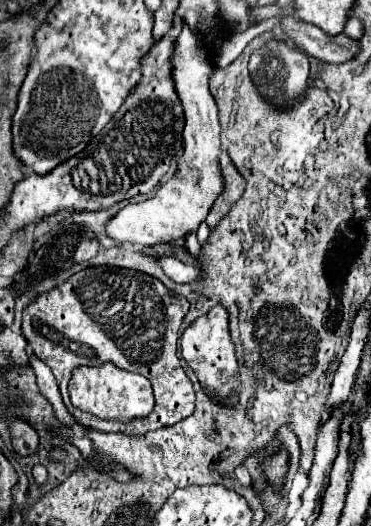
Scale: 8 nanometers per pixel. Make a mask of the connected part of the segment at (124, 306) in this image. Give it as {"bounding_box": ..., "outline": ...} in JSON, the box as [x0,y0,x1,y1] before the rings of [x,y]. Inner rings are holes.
{"bounding_box":[23,266,195,436],"outline":[[[91,266],[75,272],[69,280],[49,292],[39,294],[23,310],[23,334],[35,356],[51,368],[63,402],[79,424],[99,432],[137,436],[181,422],[195,408],[193,384],[177,358],[177,332],[187,312],[187,298],[171,294],[159,280],[147,274],[125,268]],[[105,362],[149,378],[155,396],[155,408],[151,414],[131,422],[117,422],[97,418],[71,406],[67,384],[73,370],[79,366],[103,366]]]}

